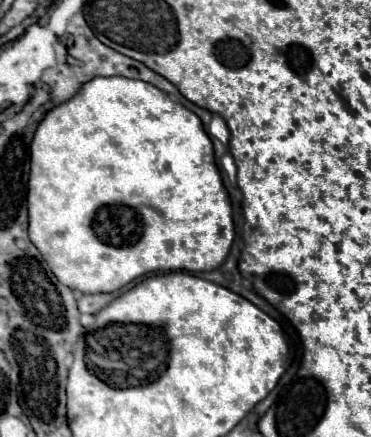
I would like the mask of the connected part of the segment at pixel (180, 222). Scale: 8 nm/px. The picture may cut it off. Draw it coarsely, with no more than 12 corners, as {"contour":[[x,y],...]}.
{"contour":[[124,76],[38,124],[28,234],[84,294],[234,240],[202,120]]}

